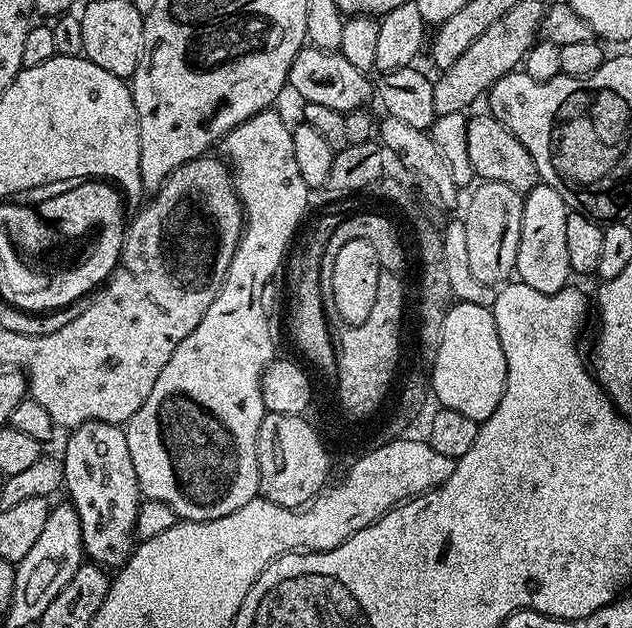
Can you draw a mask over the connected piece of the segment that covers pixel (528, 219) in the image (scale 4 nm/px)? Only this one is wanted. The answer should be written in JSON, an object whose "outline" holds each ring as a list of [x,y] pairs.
{"outline":[[[539,184],[524,195],[523,228],[519,232],[519,256],[516,277],[535,292],[554,294],[570,285],[571,271],[567,260],[567,216],[570,211],[555,188]]]}

